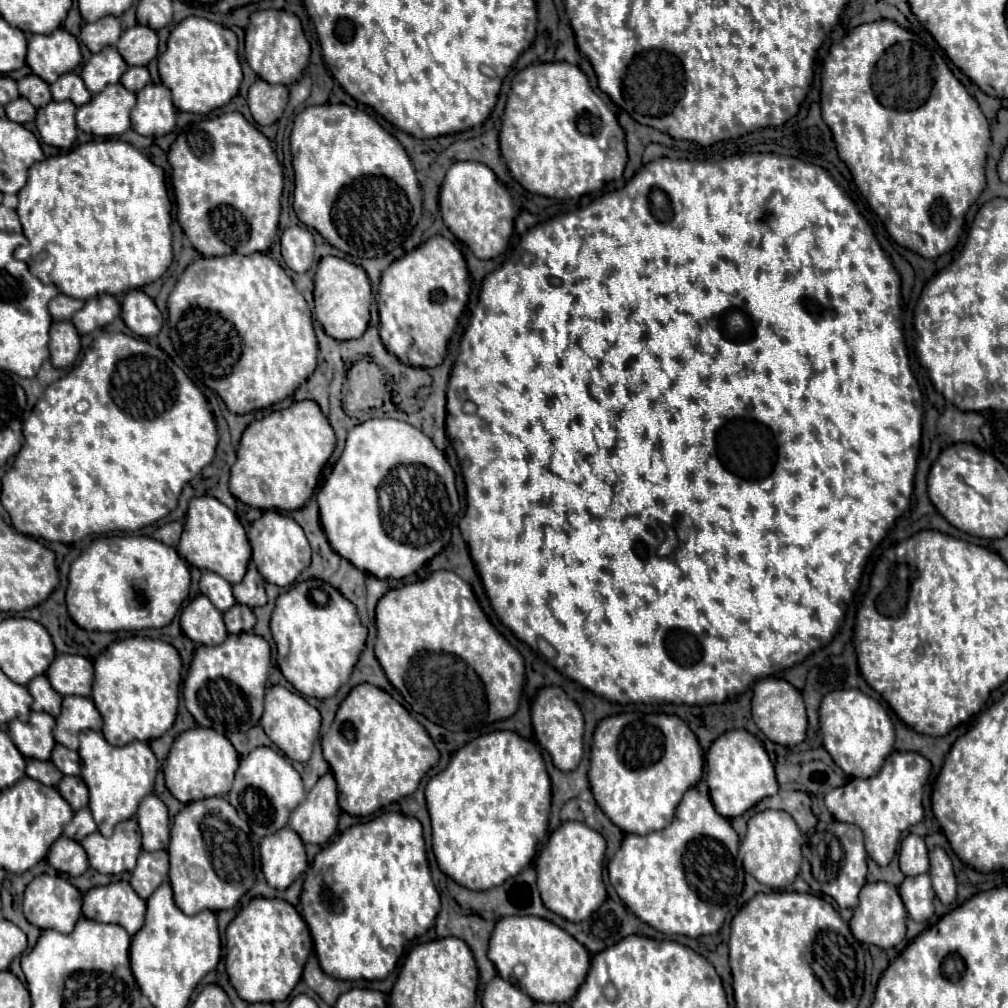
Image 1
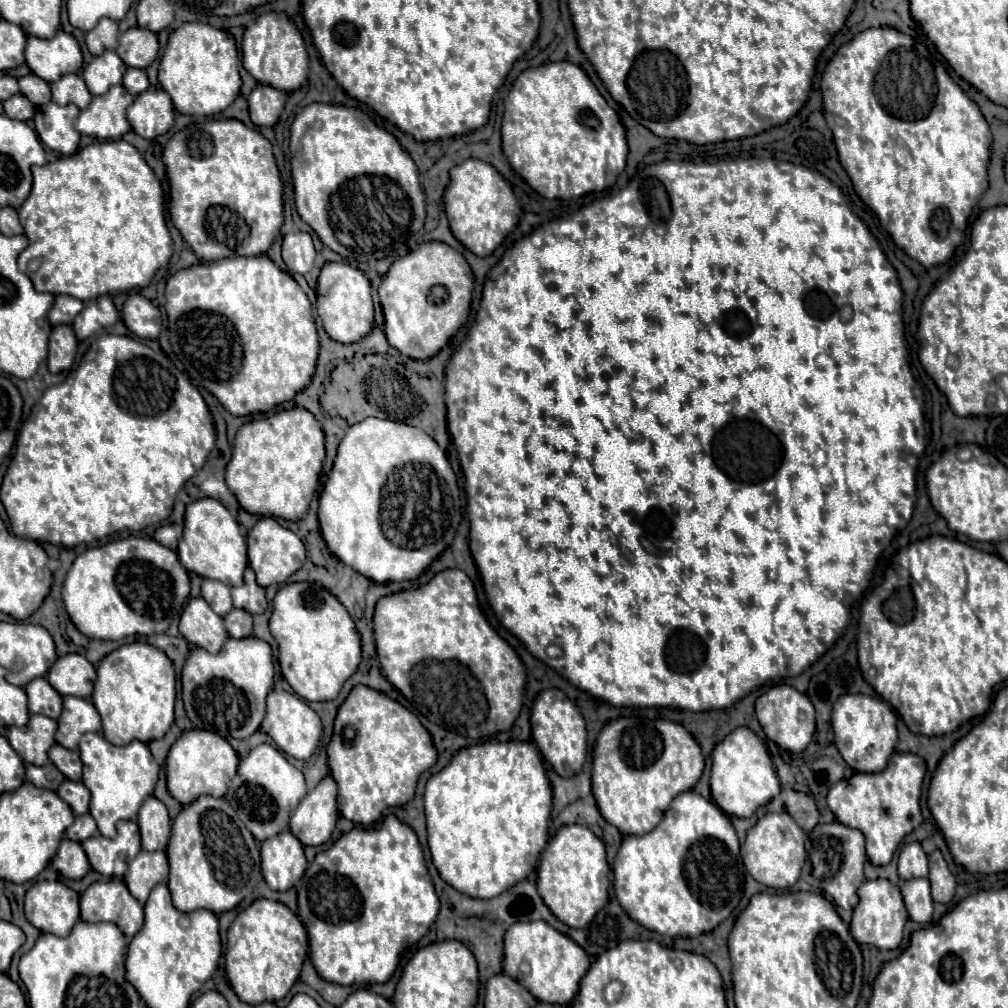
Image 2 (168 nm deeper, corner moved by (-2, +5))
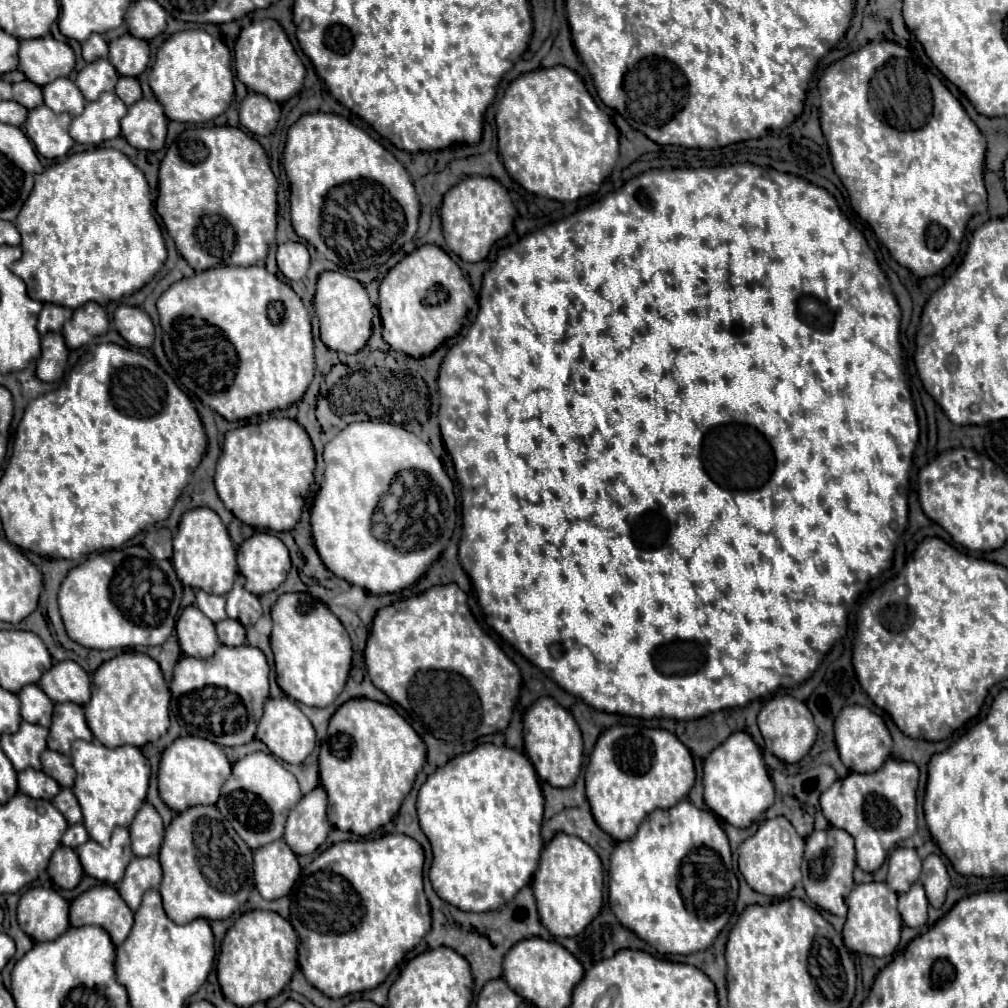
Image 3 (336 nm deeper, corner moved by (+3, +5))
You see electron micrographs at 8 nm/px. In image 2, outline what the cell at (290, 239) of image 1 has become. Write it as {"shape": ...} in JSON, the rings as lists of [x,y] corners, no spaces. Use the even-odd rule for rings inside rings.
{"shape":[[[290,232],[284,236],[282,242],[282,258],[286,264],[286,270],[290,274],[298,272],[298,274],[306,274],[312,270],[314,266],[314,244],[310,234],[306,232]]]}

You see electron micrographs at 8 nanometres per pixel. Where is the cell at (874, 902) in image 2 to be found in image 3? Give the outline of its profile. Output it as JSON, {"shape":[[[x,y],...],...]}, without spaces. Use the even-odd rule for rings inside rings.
{"shape":[[[885,882],[857,884],[847,896],[847,922],[843,926],[843,940],[851,952],[869,954],[869,956],[889,956],[899,944],[901,938],[901,914],[897,912],[897,892],[893,892]]]}

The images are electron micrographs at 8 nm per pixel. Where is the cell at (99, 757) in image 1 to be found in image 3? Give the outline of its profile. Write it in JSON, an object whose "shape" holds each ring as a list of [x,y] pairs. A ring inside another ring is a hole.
{"shape":[[[75,740],[71,744],[71,758],[73,758],[73,768],[77,770],[77,780],[73,786],[73,792],[79,800],[79,806],[83,810],[83,824],[89,828],[89,836],[97,840],[99,844],[109,844],[113,828],[115,826],[129,826],[141,804],[145,802],[147,796],[147,784],[149,784],[149,774],[151,768],[141,754],[137,746],[119,746],[119,748],[107,748],[99,744],[97,740],[85,742],[85,740]]]}

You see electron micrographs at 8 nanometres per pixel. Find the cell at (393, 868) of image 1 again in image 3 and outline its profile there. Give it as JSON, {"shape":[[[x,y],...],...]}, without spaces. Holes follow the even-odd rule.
{"shape":[[[387,834],[377,840],[345,840],[329,846],[301,872],[293,886],[289,922],[299,934],[299,966],[315,988],[321,988],[327,996],[377,988],[431,928],[431,908],[423,892],[423,850],[419,842],[405,834]]]}

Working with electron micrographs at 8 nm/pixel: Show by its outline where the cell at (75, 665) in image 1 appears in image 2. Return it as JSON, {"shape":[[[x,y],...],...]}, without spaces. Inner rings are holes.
{"shape":[[[66,654],[54,662],[46,680],[60,696],[78,696],[88,700],[92,696],[96,670],[84,656]]]}

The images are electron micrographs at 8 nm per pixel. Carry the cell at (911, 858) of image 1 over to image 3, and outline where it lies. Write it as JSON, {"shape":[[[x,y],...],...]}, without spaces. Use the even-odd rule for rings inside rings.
{"shape":[[[895,848],[889,856],[889,876],[887,884],[897,894],[907,892],[913,882],[919,880],[921,874],[921,858],[915,848]]]}

